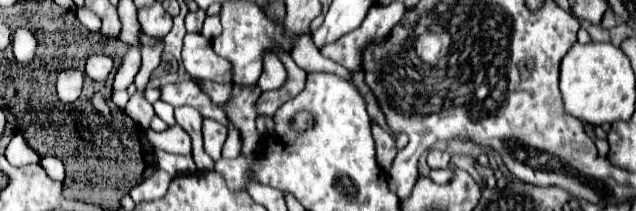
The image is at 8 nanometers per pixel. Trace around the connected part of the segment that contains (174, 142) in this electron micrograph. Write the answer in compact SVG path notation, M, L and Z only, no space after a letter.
M179 125L169 127L169 129L161 131L161 133L151 131L151 133L147 133L147 139L153 143L155 150L163 150L167 151L167 153L181 155L189 155L192 151L191 139L189 139L187 131L181 129Z

